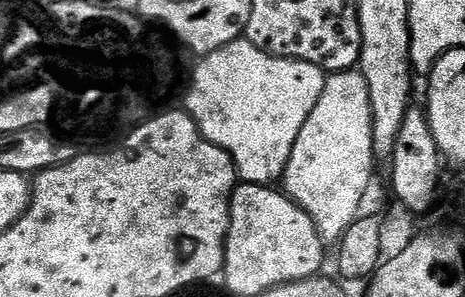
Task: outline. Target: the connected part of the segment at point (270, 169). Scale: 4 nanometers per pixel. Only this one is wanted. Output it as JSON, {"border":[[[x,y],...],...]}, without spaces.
{"border":[[[250,41],[228,43],[223,52],[206,55],[206,64],[198,71],[198,85],[190,97],[190,109],[202,122],[208,142],[216,144],[232,156],[238,177],[243,183],[255,186],[274,184],[283,177],[293,145],[304,122],[312,115],[324,90],[327,71],[317,62],[299,62],[290,58],[275,58],[254,46]]]}

